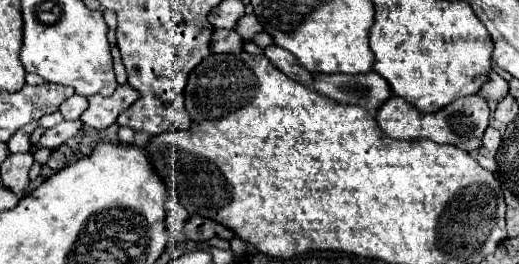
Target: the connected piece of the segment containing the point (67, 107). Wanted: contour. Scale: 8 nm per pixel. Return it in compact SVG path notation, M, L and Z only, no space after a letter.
M71 95L59 107L59 111L63 113L65 119L79 119L85 109L87 109L87 99L81 95Z

